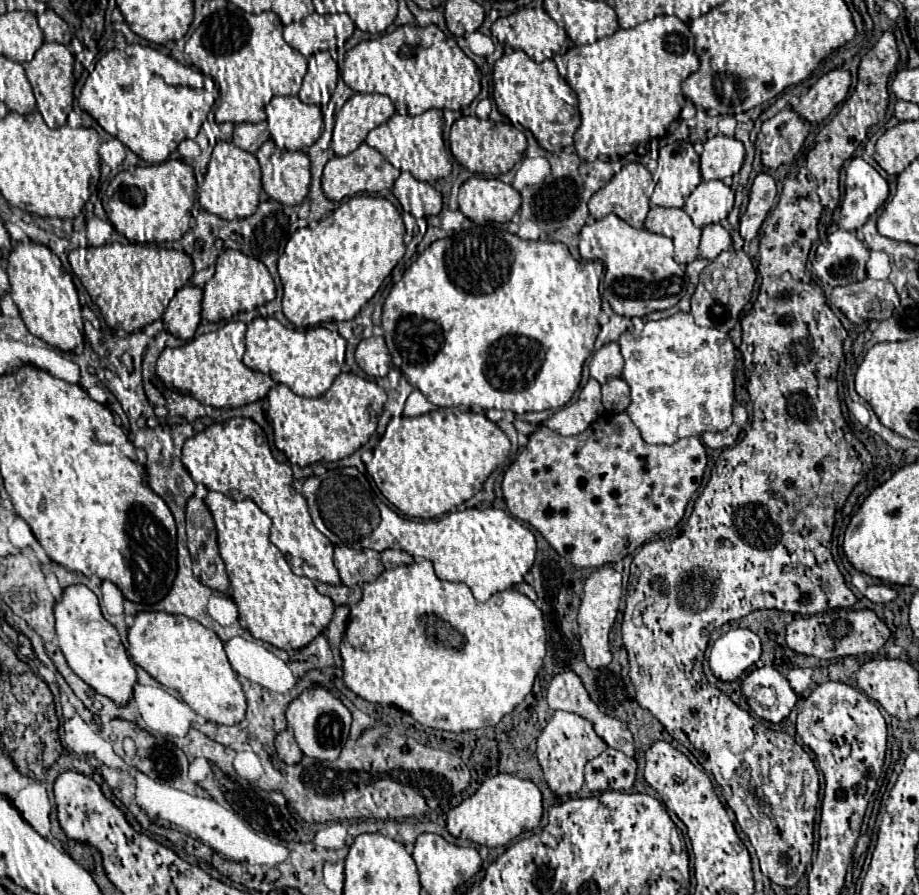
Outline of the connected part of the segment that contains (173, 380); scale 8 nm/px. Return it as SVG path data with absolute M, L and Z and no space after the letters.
M232 321L218 331L194 337L182 347L166 347L156 361L156 373L166 387L178 389L204 405L224 411L260 401L276 383L270 379L270 375L252 371L242 363L244 333L246 325L240 321Z

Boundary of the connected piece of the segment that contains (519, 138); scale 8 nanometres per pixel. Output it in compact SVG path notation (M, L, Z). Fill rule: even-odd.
M468 115L454 121L452 131L450 131L450 149L452 149L454 159L470 173L478 173L486 177L500 177L508 173L524 157L526 135L518 131L514 125L494 123L490 119L482 121L474 115Z

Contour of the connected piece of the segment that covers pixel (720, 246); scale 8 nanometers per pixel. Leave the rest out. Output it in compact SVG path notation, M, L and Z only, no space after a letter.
M708 225L702 229L700 239L700 257L702 259L716 259L722 251L728 251L732 247L730 233L722 225Z

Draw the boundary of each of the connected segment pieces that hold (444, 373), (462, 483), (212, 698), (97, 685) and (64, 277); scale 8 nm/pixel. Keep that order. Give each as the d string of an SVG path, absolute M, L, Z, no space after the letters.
M486 223L464 229L448 239L434 241L418 259L410 265L410 269L402 275L402 279L392 287L390 295L384 301L382 313L382 329L388 351L392 355L392 365L402 371L402 375L410 381L412 387L422 391L422 395L436 407L482 407L482 409L504 409L516 415L524 415L530 411L546 411L558 409L566 405L582 379L582 367L586 357L594 349L594 341L600 331L598 317L601 313L600 280L603 277L603 265L598 261L576 260L564 243L544 243L544 241L524 241L518 235L512 235L500 225Z
M458 408L436 409L420 417L392 417L379 443L374 447L368 445L369 442L361 450L361 454L373 454L372 460L365 464L367 475L398 511L414 519L434 519L468 501L482 489L488 475L508 460L511 449L508 437L486 415Z
M140 613L128 631L128 651L136 665L164 687L178 691L182 701L206 721L218 725L236 725L246 715L246 697L238 675L230 667L224 643L198 621L184 615L166 613Z
M70 585L62 599L54 607L56 615L56 635L58 645L70 665L70 669L88 683L96 693L112 699L116 705L124 707L134 695L136 669L120 641L118 631L102 617L98 597L84 585Z
M20 243L8 255L10 297L16 303L28 331L64 353L72 353L84 343L84 321L78 293L70 273L64 271L60 259L40 243Z

